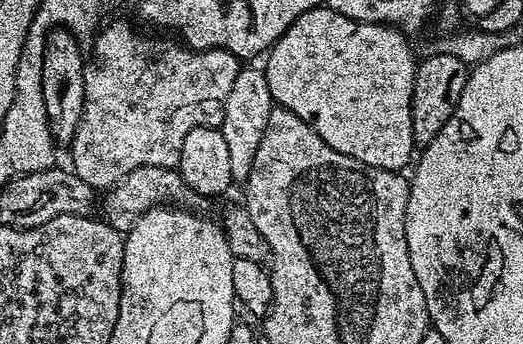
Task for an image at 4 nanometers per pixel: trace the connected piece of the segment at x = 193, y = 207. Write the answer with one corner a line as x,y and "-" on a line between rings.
145,165
141,169
133,169
133,173
126,175
120,183
106,192
101,199
101,218
113,229
120,233
126,233
133,229
133,225
145,213
149,213
154,207
169,207
180,211
192,213
206,212
208,196
189,189
185,177
174,167
162,167
161,165

